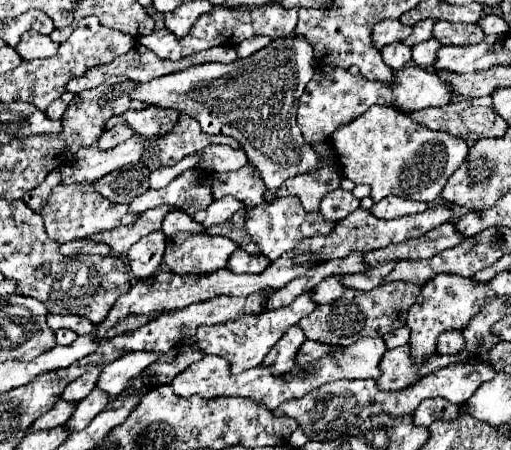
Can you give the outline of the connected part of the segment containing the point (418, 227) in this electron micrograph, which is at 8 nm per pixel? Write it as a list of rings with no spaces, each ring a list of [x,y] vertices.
[[[437,206],[437,208],[429,208],[421,214],[409,214],[409,216],[401,216],[401,218],[387,222],[387,220],[377,220],[371,212],[359,208],[353,214],[349,214],[345,220],[337,222],[337,232],[333,232],[333,236],[315,236],[313,240],[301,240],[301,244],[297,244],[297,248],[295,248],[295,260],[309,260],[309,256],[347,258],[355,250],[357,252],[379,250],[379,248],[385,248],[389,244],[419,238],[421,234],[429,232],[431,228],[449,222],[451,216],[453,216],[453,212],[447,206]]]

